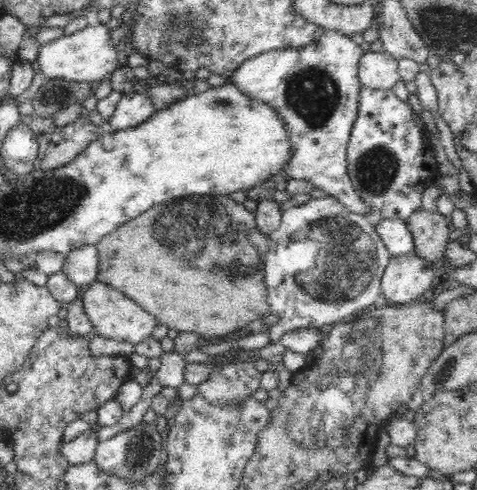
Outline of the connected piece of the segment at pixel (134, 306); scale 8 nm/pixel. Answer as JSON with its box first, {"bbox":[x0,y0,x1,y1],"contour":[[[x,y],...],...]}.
{"bbox":[81,281,159,345],"contour":[[[96,281],[86,286],[81,291],[81,295],[84,309],[92,319],[93,328],[98,331],[100,337],[138,345],[144,339],[152,337],[154,328],[159,324],[158,319],[135,300],[102,281]]]}

